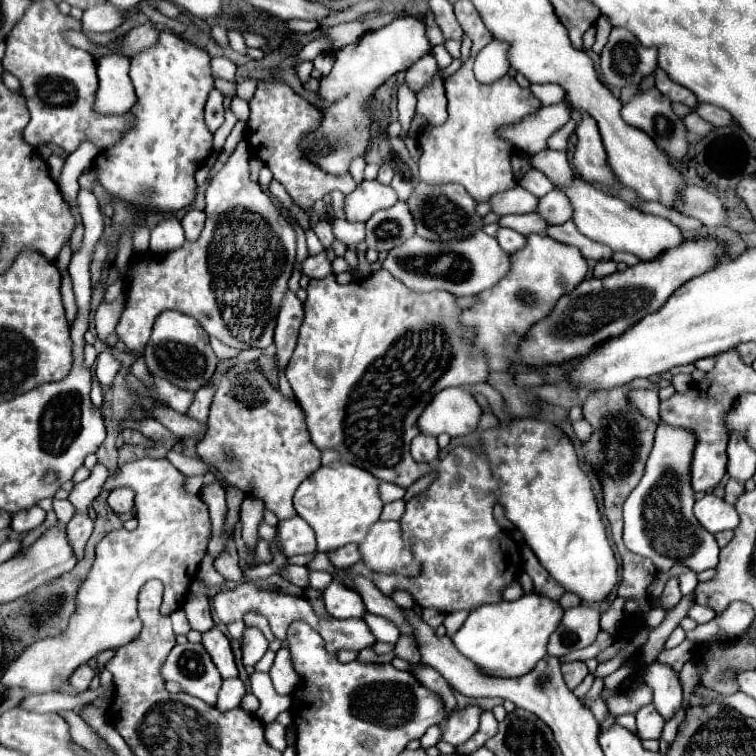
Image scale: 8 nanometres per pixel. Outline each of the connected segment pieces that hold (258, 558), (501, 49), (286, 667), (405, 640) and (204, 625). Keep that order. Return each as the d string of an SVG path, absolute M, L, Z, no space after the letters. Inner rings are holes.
M260 540L260 542L258 542L258 548L256 548L256 556L254 556L252 566L254 566L254 564L268 564L268 562L272 562L270 546L268 546L266 540Z
M492 40L486 48L482 48L476 56L474 62L474 74L480 82L496 82L500 80L500 76L508 74L508 44L500 42L500 40Z
M287 648L276 652L273 665L270 669L270 678L278 694L292 694L300 684L300 676L292 668L292 660Z
M400 636L400 640L396 642L396 650L394 652L396 652L398 658L410 662L412 666L418 666L420 664L420 652L418 652L418 648L412 642L414 640L408 638L408 636Z
M190 594L184 604L184 612L192 630L208 632L214 626L212 616L210 616L210 602L206 594Z

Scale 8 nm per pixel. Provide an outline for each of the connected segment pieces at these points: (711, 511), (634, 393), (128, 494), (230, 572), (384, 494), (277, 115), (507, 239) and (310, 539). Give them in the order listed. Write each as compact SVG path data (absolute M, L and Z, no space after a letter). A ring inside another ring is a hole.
M706 494L704 498L696 500L694 516L710 534L716 534L722 530L734 530L736 524L740 522L736 508L726 504L722 498L714 494Z
M638 388L638 390L630 390L628 392L628 402L632 406L636 406L636 410L644 418L652 420L654 424L660 422L660 416L658 416L658 388L646 388L646 390Z
M116 488L108 496L108 504L116 514L132 512L132 508L134 508L134 492L130 488Z
M228 540L226 550L222 552L222 556L216 558L214 568L218 570L218 574L220 574L224 580L234 580L234 582L240 582L240 580L242 580L242 570L240 570L240 566L238 566L238 554L236 554L234 540Z
M380 482L380 498L382 498L382 502L394 502L394 500L404 498L404 490L400 490L400 488L394 486L394 484Z
M278 78L262 80L250 102L250 120L246 130L246 142L250 144L250 152L272 170L274 178L288 190L288 194L300 208L310 208L316 200L322 200L332 190L350 194L356 188L356 182L352 180L350 172L342 176L332 176L306 158L302 150L302 140L310 132L314 132L320 122L320 110L312 106L304 96L294 92L292 86Z
M498 228L498 234L496 234L496 240L500 244L500 248L508 254L512 252L518 252L520 248L524 248L526 244L526 238L522 234L518 234L516 230L510 230L510 228Z
M300 516L282 520L278 524L278 550L286 558L316 552L316 538L312 528Z

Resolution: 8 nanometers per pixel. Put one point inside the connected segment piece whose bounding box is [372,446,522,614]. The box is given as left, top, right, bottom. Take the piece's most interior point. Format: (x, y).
(467, 561)

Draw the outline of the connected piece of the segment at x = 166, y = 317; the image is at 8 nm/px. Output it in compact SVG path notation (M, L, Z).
M176 310L162 312L156 318L152 338L144 350L144 360L146 360L146 366L152 376L164 378L164 380L168 380L184 390L192 390L192 392L200 390L202 386L206 386L210 382L210 378L216 372L216 364L218 364L218 358L210 348L210 340L208 340L208 334L204 332L204 328L200 328L200 324L192 316L186 316Z

